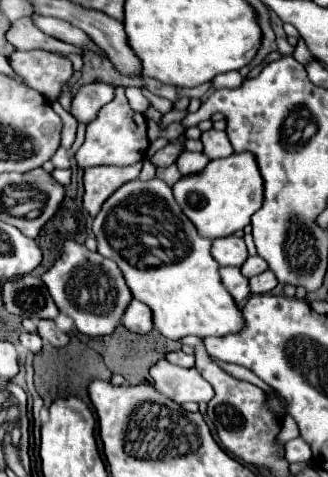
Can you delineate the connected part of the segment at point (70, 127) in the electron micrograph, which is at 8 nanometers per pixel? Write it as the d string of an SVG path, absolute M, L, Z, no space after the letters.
M58 100L53 101L51 107L63 121L61 146L69 149L75 141L78 123L70 113L64 110Z

